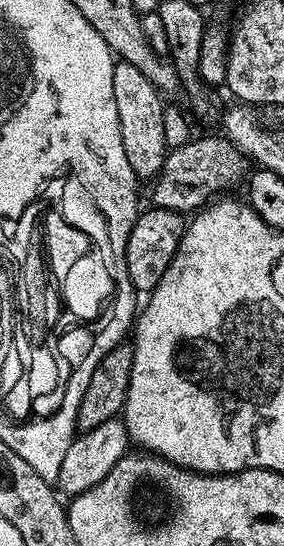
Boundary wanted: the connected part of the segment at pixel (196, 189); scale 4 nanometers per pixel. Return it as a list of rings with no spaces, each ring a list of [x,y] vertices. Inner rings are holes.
[[[224,135],[205,136],[202,140],[190,139],[178,148],[170,147],[165,153],[163,166],[151,184],[152,203],[156,207],[175,210],[182,214],[196,213],[210,203],[214,194],[228,193],[225,191],[235,187],[241,179],[242,183],[250,171],[249,167],[251,168],[250,161],[244,153],[225,139]]]

